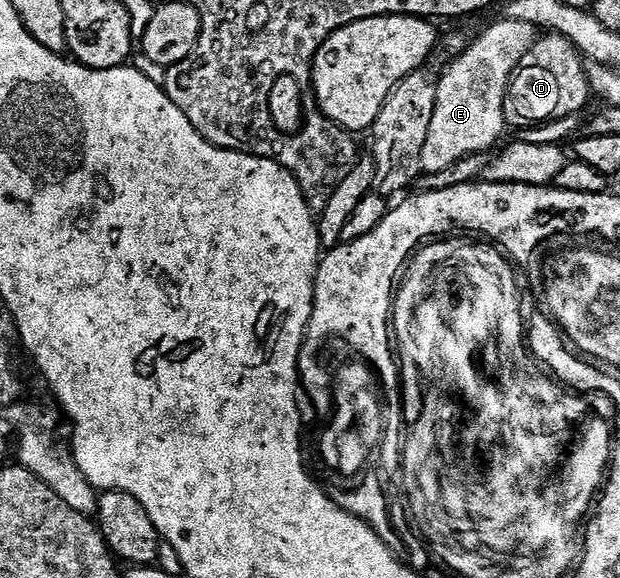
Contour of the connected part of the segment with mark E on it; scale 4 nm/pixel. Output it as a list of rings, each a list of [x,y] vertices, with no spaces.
[[[496,21],[496,25],[489,26],[476,41],[474,38],[465,52],[450,62],[452,65],[444,71],[443,78],[438,78],[433,123],[429,123],[429,135],[425,138],[425,147],[421,151],[423,173],[445,171],[445,167],[453,167],[453,163],[469,155],[494,150],[494,145],[505,130],[503,104],[507,98],[507,86],[519,69],[519,61],[535,46],[537,30],[535,26],[520,21]]]

